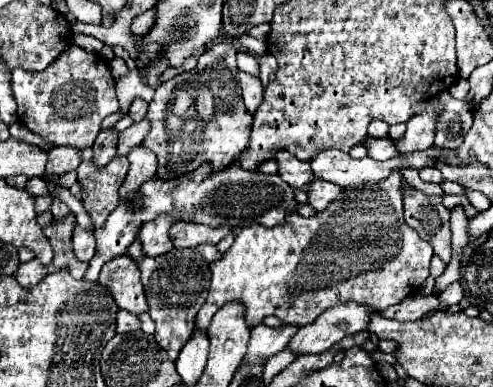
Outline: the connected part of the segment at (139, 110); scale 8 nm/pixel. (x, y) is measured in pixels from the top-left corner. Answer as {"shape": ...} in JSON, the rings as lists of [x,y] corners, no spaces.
{"shape":[[[134,99],[132,105],[130,105],[128,115],[132,115],[134,121],[140,121],[140,119],[146,117],[146,111],[148,111],[148,103],[144,99]]]}

